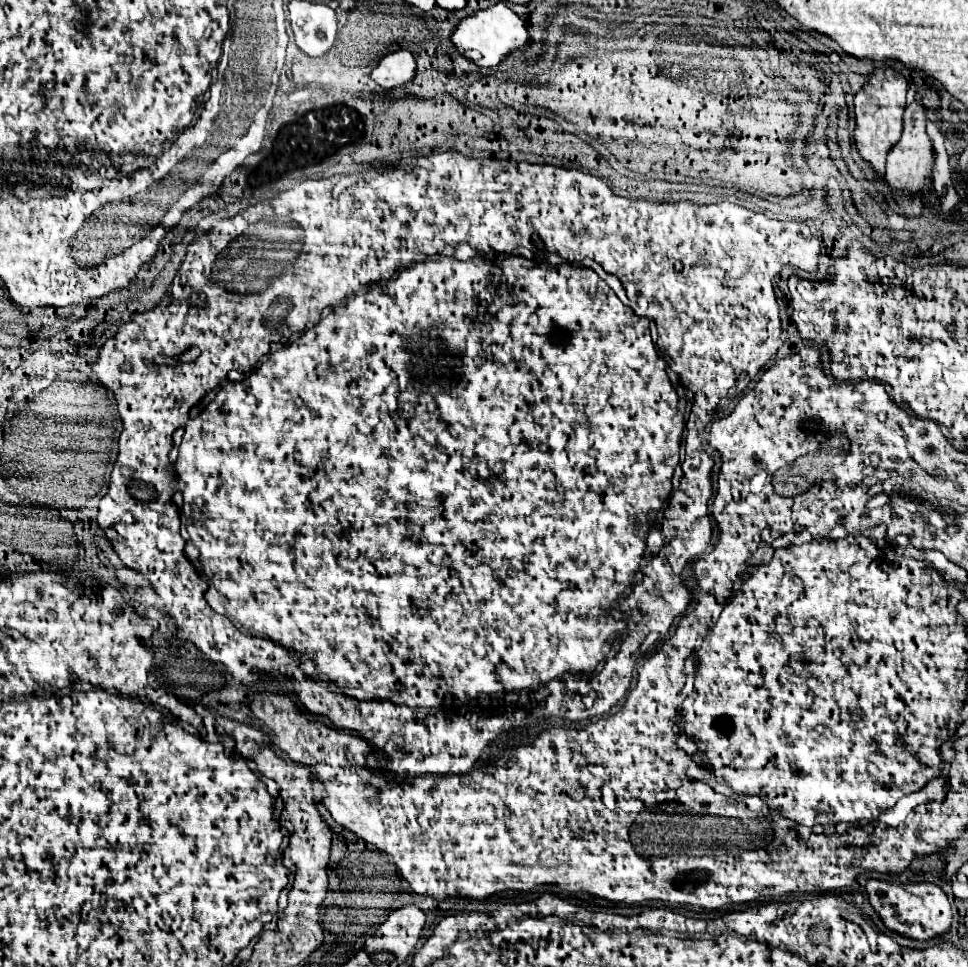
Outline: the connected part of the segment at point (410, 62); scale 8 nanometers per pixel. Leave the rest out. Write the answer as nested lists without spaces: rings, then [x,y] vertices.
[[[407,49],[393,51],[385,55],[377,67],[371,71],[371,79],[379,83],[383,89],[393,89],[405,85],[415,73],[415,59]]]

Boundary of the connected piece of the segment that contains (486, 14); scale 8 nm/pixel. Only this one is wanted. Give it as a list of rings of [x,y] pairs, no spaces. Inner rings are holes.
[[[497,1],[495,5],[487,9],[479,9],[473,15],[461,19],[451,33],[451,41],[457,53],[471,59],[479,67],[495,67],[501,63],[503,55],[527,45],[531,37],[525,29],[525,23],[517,17],[517,13],[511,11],[503,1]]]

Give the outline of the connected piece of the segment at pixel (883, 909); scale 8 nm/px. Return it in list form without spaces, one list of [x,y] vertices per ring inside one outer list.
[[[867,879],[865,889],[869,893],[871,905],[881,915],[885,927],[893,929],[895,933],[925,941],[929,937],[949,931],[949,927],[951,927],[951,903],[949,903],[945,891],[935,883],[929,883],[929,881],[893,883],[893,881]]]

